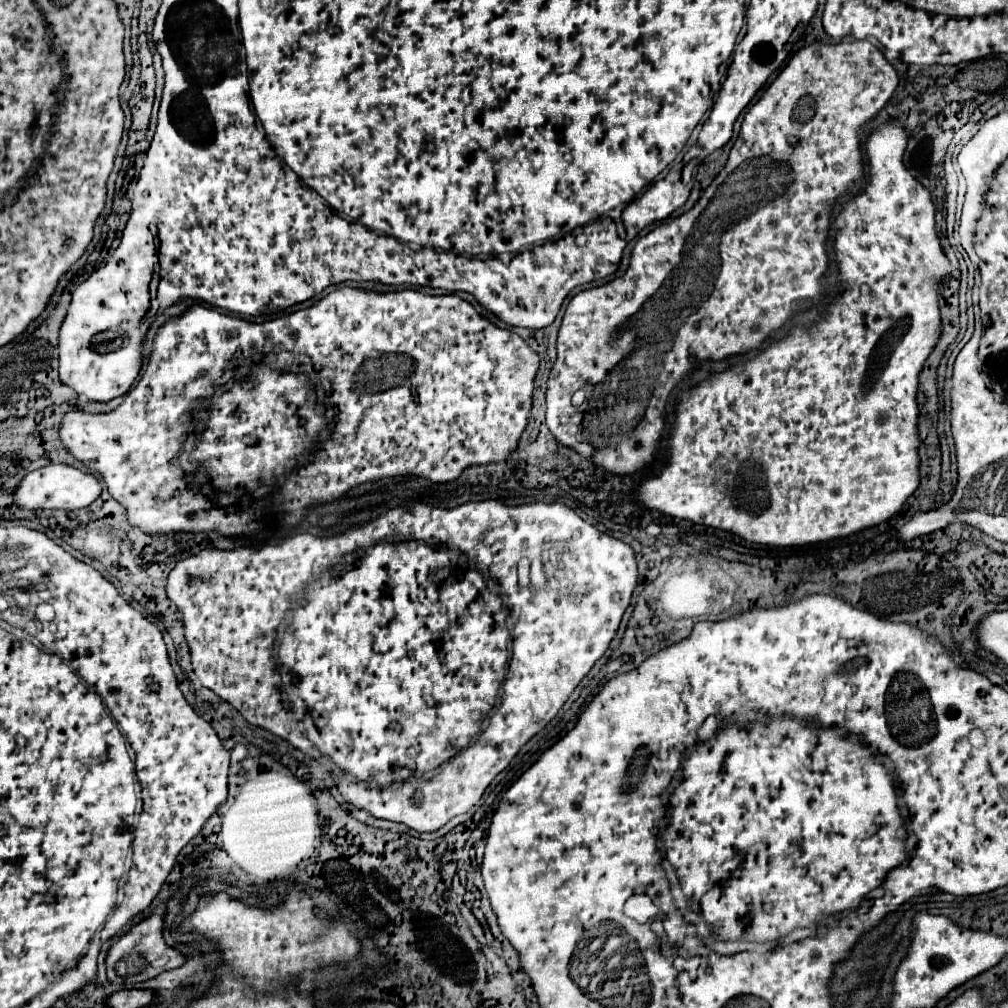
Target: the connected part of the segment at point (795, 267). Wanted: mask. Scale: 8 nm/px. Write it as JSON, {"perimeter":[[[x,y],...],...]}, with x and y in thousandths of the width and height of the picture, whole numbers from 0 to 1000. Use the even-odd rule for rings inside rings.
{"perimeter":[[[862,41],[832,43],[832,45],[809,42],[803,47],[793,49],[783,59],[783,63],[771,74],[771,78],[755,94],[755,98],[741,110],[737,124],[735,124],[735,132],[723,152],[721,164],[697,189],[693,199],[676,215],[668,217],[666,221],[654,223],[652,227],[636,235],[626,251],[626,263],[620,269],[620,273],[610,275],[608,279],[596,285],[580,287],[564,299],[557,326],[555,326],[553,358],[547,366],[545,382],[543,382],[543,424],[555,439],[572,447],[576,453],[584,455],[588,461],[598,463],[602,469],[608,469],[608,471],[628,471],[628,469],[642,465],[650,457],[650,447],[658,432],[662,396],[666,388],[688,369],[688,364],[699,357],[717,358],[723,352],[737,352],[745,346],[751,346],[767,328],[775,326],[785,316],[785,309],[789,311],[791,305],[795,305],[797,301],[803,303],[803,301],[816,299],[816,291],[818,291],[816,279],[822,267],[822,255],[820,255],[818,243],[822,235],[824,207],[828,205],[832,193],[836,193],[846,182],[856,178],[856,154],[854,154],[852,130],[860,120],[864,120],[880,104],[886,90],[890,88],[890,82],[892,82],[890,70],[880,63],[876,53]],[[572,386],[580,388],[580,398],[576,406],[570,406],[566,402],[566,394]],[[586,400],[608,400],[608,402],[590,406]]]}

